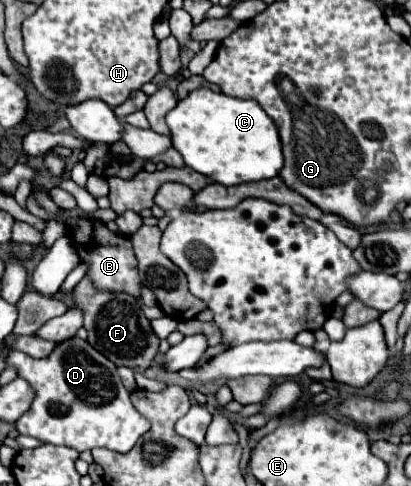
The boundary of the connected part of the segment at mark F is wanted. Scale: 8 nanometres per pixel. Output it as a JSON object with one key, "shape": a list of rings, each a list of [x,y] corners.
{"shape":[[[84,277],[74,287],[74,305],[80,307],[84,313],[84,327],[88,331],[88,343],[92,347],[96,347],[112,363],[130,367],[134,373],[144,373],[150,367],[152,359],[158,353],[160,339],[152,331],[150,321],[142,311],[142,305],[134,297],[126,293],[96,291],[92,287],[92,281]]]}

